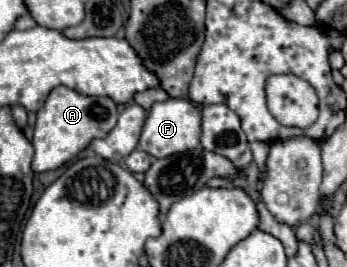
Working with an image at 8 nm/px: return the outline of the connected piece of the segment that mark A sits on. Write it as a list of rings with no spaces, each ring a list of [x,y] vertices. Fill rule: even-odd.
[[[55,87],[45,105],[37,113],[37,123],[35,123],[35,133],[33,133],[33,171],[43,173],[57,169],[65,163],[69,163],[73,157],[77,157],[93,139],[105,137],[109,129],[117,123],[119,111],[117,103],[109,97],[85,97],[75,93],[73,89],[67,87]]]

